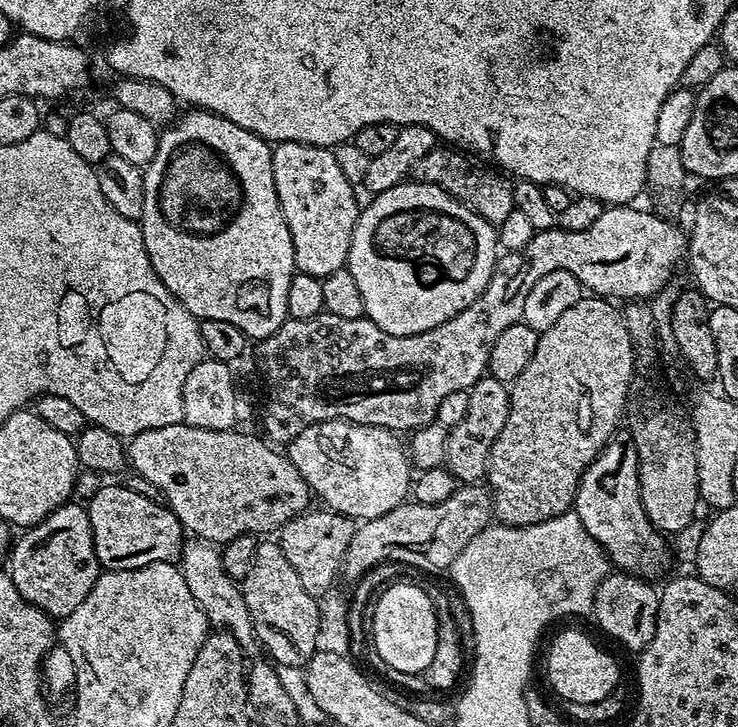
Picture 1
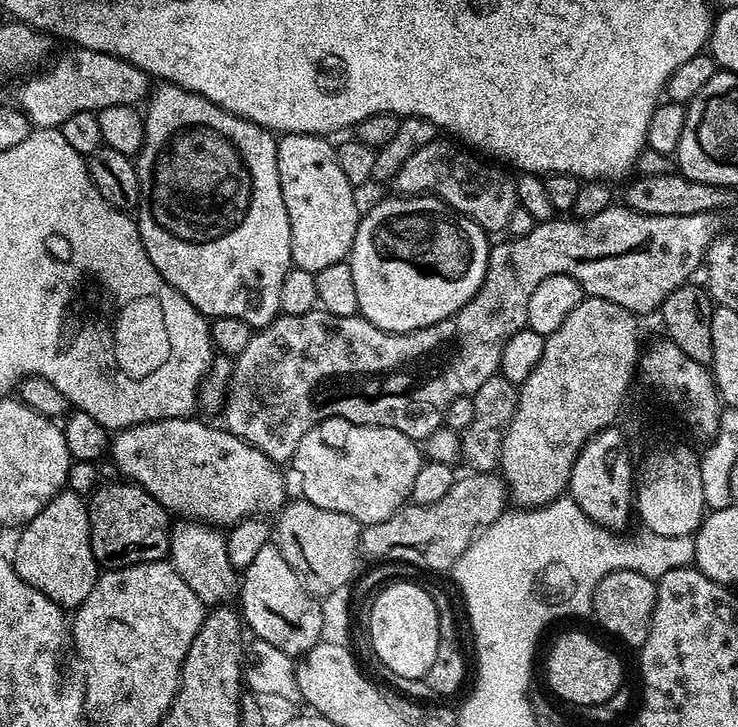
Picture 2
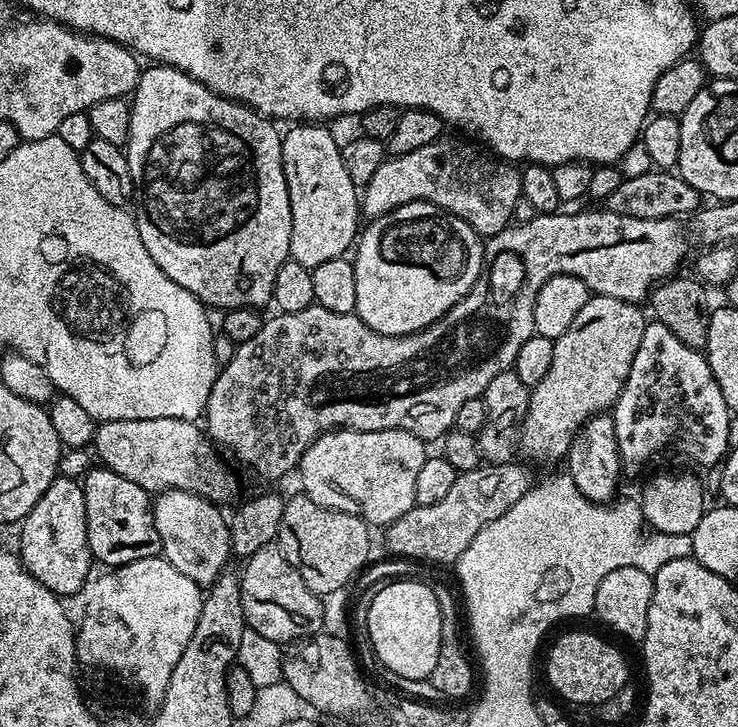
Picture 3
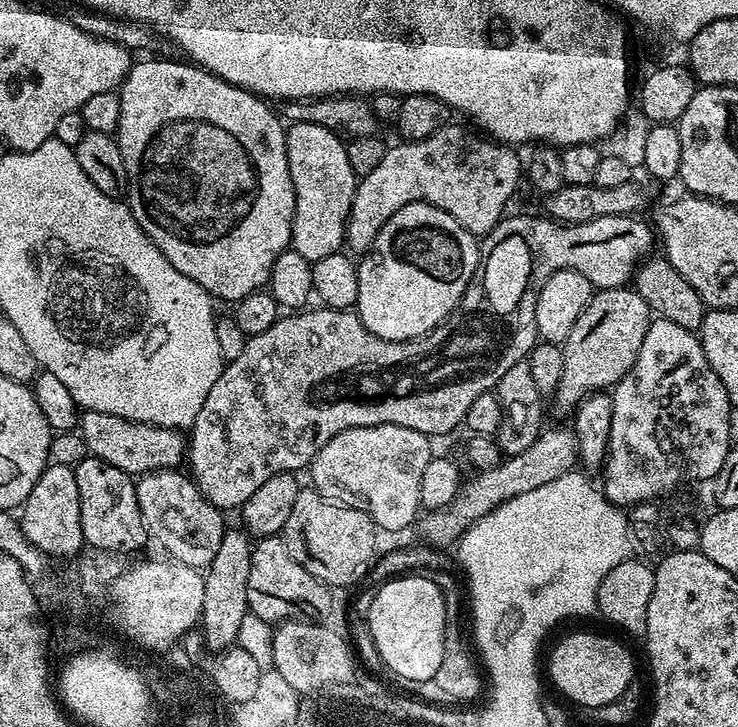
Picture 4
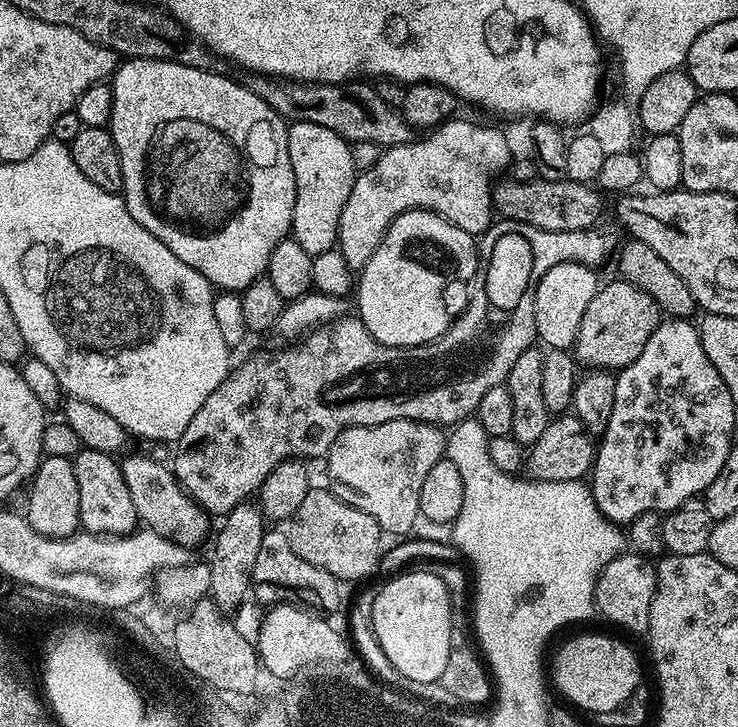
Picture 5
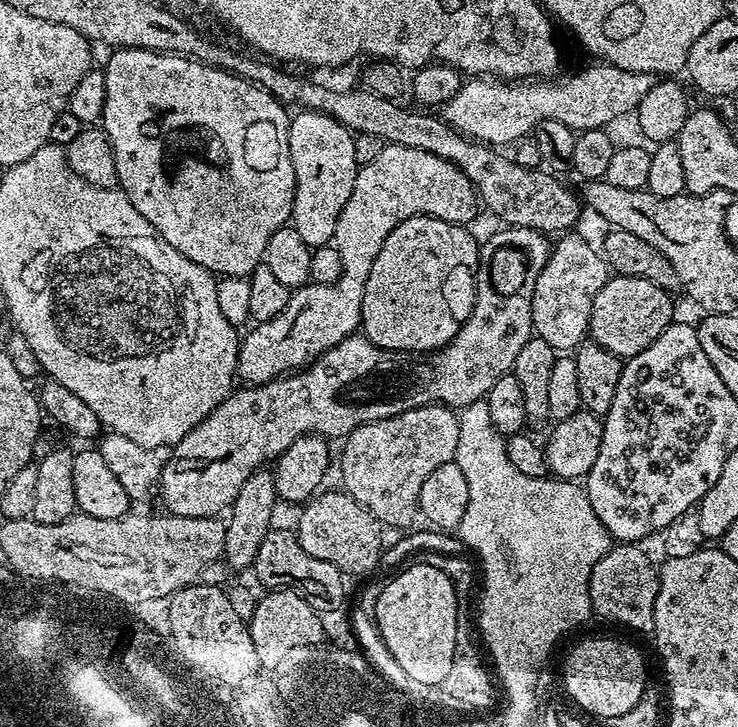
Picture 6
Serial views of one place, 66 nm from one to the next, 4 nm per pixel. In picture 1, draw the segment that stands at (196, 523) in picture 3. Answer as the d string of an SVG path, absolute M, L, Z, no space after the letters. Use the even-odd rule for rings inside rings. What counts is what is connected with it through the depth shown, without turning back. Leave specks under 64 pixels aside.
M193 539L185 543L178 567L186 578L186 586L190 586L190 594L194 594L194 602L198 602L202 614L206 614L209 625L216 630L228 631L239 642L240 649L245 654L251 654L258 648L256 631L252 625L250 610L246 610L246 598L241 585L226 574L219 551L203 539Z

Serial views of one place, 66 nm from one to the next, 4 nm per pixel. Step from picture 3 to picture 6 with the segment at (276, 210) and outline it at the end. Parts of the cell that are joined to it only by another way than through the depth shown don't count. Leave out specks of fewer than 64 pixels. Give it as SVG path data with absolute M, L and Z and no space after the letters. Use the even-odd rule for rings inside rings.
M118 48L111 53L108 64L103 65L106 78L106 106L102 127L110 138L110 146L114 150L114 166L118 166L118 185L125 192L138 214L154 226L157 236L161 236L178 254L190 258L190 262L201 264L217 277L252 275L254 269L262 263L266 242L270 242L270 234L274 230L285 227L292 218L292 203L294 202L294 166L290 158L288 145L289 109L280 104L264 88L252 84L236 76L233 72L218 70L214 66L206 66L202 62L194 62L185 56L171 56L165 52L151 52L145 48Z

